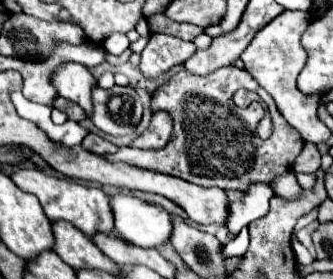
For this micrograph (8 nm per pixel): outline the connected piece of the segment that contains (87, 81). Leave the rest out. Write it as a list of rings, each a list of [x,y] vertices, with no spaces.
[[[64,62],[56,66],[52,72],[52,86],[56,88],[58,96],[80,104],[86,110],[86,114],[92,112],[90,92],[92,86],[96,86],[96,80],[86,66],[76,62]]]

